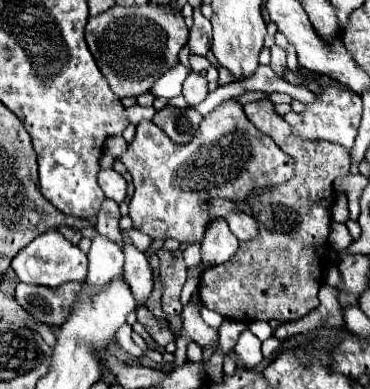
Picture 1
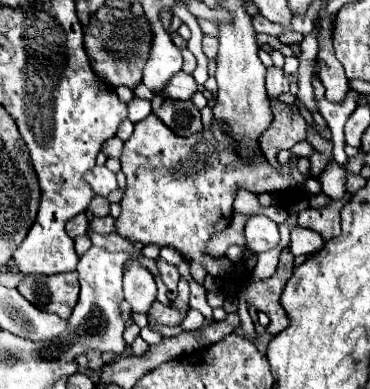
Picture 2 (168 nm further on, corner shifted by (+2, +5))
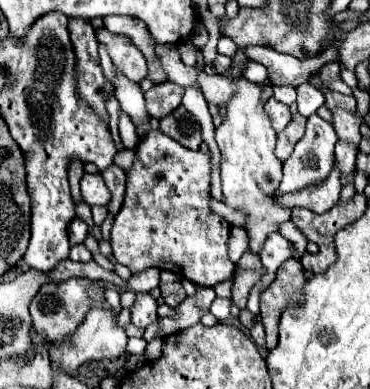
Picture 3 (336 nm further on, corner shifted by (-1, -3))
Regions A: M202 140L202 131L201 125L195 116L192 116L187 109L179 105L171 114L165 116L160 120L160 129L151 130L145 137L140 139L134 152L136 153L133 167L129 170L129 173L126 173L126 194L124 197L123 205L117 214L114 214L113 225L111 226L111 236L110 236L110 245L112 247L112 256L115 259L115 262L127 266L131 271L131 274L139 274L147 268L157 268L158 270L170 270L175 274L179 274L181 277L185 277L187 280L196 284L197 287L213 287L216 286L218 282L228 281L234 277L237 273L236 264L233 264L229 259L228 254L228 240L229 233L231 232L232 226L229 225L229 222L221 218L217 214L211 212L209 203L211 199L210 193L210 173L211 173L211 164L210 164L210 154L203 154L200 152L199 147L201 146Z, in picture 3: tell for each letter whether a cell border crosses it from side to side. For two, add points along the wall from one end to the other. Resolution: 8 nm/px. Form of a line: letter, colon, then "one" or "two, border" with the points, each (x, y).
A: two, border (159, 129), (188, 149), (198, 150)

